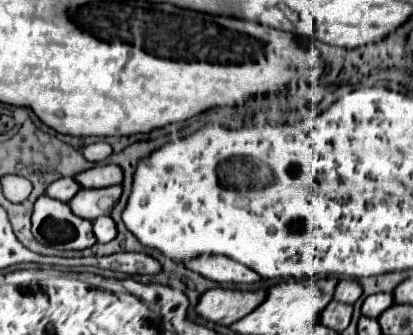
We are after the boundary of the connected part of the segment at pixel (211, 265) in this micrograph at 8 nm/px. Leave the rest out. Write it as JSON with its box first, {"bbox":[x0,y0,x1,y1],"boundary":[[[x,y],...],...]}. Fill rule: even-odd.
{"bbox":[186,256,260,284],"boundary":[[[200,256],[186,262],[186,268],[202,274],[214,282],[234,282],[234,284],[254,284],[260,282],[260,276],[248,266],[234,262],[226,256]]]}

